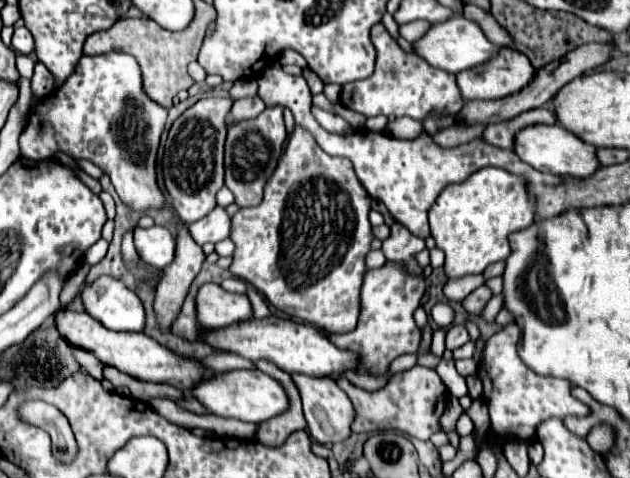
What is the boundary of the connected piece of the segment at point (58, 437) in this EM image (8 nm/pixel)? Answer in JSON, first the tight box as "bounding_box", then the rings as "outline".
{"bounding_box":[17,400,77,462],"outline":[[[27,400],[27,402],[19,404],[17,412],[19,412],[20,418],[28,424],[30,424],[30,413],[35,413],[37,417],[42,418],[44,423],[39,423],[37,419],[32,424],[43,428],[50,434],[53,454],[57,460],[71,462],[75,458],[77,444],[75,444],[73,430],[69,428],[69,422],[55,406],[43,402],[43,400]]]}

